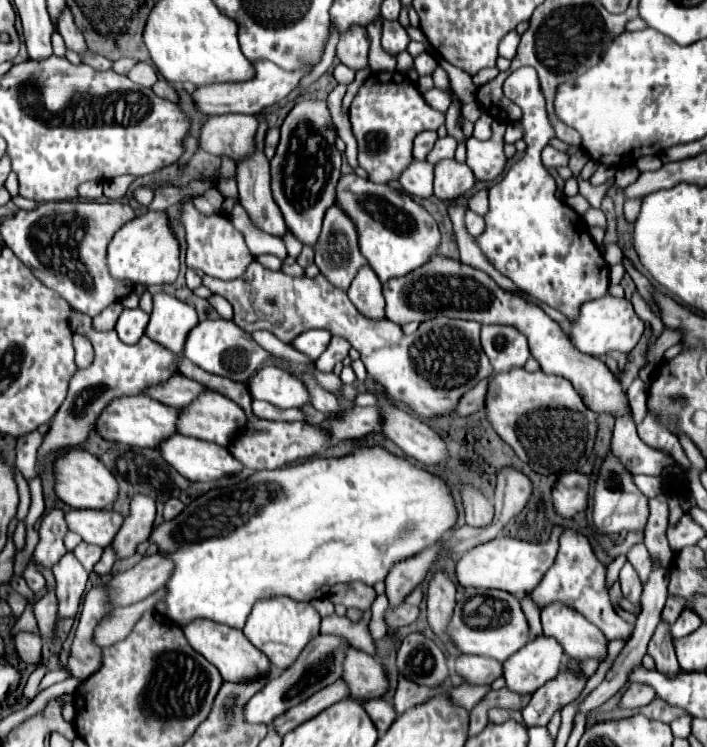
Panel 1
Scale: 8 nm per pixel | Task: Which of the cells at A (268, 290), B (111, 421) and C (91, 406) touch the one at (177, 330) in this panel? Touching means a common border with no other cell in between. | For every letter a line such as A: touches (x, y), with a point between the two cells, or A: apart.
A: apart
B: apart
C: touches (161, 345)

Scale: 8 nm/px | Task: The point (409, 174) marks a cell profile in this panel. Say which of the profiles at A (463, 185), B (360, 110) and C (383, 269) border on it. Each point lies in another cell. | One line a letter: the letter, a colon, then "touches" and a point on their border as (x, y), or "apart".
A: touches (433, 179)
B: touches (405, 169)
C: touches (405, 192)

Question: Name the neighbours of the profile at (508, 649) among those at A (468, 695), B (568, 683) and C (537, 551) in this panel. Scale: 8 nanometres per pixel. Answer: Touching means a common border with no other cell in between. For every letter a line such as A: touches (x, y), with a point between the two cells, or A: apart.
A: apart
B: apart
C: touches (492, 588)

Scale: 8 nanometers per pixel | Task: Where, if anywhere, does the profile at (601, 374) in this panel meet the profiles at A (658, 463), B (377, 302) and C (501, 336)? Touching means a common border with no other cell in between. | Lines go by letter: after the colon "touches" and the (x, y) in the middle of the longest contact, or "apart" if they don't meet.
A: touches (622, 415)
B: touches (384, 300)
C: touches (517, 331)

